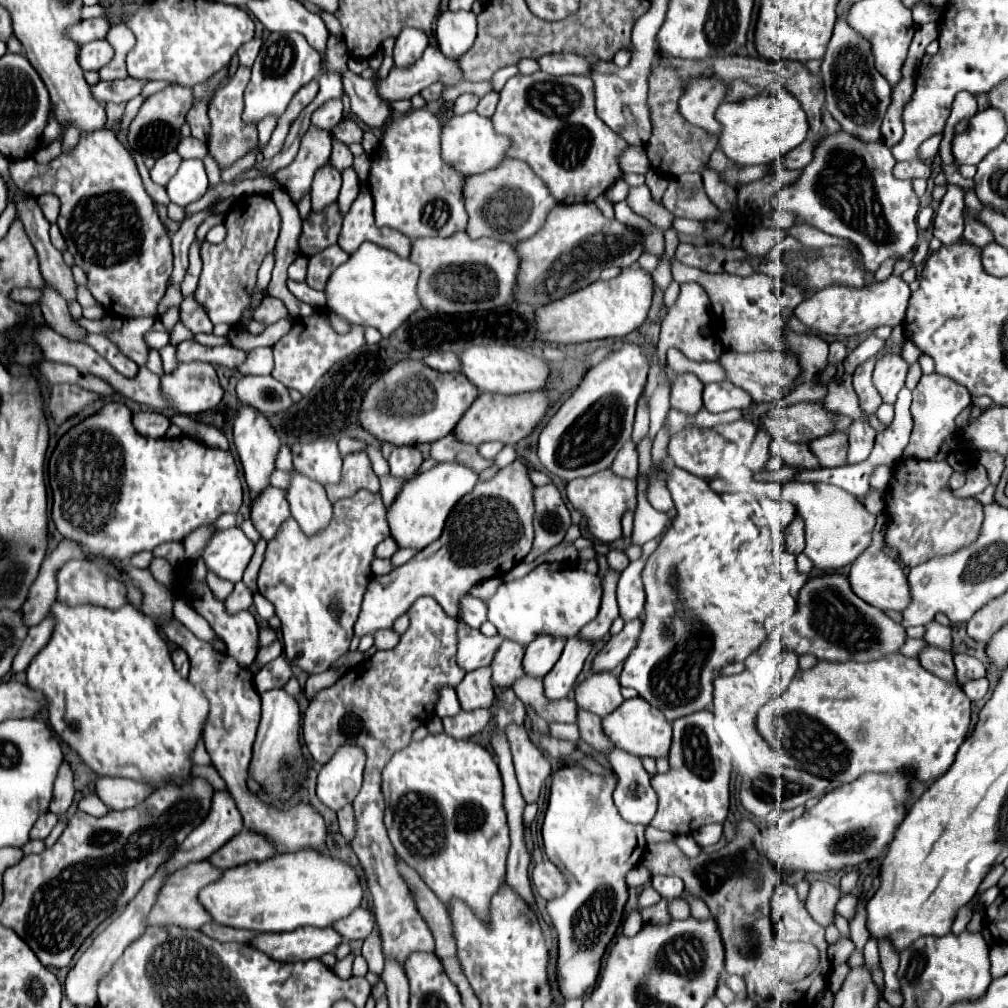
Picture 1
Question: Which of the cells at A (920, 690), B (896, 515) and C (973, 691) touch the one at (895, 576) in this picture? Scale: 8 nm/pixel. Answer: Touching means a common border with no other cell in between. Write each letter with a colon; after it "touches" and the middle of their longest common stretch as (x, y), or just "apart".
A: apart
B: touches (885, 529)
C: apart

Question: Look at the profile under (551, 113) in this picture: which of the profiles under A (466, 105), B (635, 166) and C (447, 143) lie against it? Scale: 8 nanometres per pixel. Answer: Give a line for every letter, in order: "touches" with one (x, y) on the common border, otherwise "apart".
A: apart
B: touches (617, 159)
C: touches (502, 134)

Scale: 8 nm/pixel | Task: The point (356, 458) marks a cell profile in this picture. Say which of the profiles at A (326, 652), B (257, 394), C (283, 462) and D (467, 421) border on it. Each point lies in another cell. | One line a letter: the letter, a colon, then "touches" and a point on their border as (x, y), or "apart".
A: touches (354, 493)
B: apart
C: apart
D: apart

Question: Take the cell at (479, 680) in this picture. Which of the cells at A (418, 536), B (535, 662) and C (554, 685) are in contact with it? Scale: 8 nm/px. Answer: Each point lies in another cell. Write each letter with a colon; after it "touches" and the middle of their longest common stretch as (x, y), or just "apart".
A: apart
B: apart
C: apart

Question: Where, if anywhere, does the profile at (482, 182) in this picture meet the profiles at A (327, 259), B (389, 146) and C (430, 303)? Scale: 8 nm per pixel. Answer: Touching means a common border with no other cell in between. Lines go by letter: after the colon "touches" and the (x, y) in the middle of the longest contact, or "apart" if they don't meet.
A: apart
B: touches (464, 204)
C: touches (489, 237)

